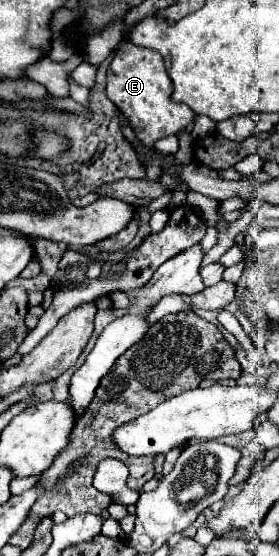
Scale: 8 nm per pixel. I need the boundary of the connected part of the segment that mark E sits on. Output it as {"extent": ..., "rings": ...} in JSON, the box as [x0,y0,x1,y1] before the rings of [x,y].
{"extent":[106,39,194,147],"rings":[[[128,39],[120,41],[108,67],[106,95],[118,109],[122,109],[122,113],[130,119],[136,137],[148,147],[152,147],[152,143],[160,137],[176,135],[194,119],[194,113],[186,103],[176,103],[172,99],[172,79],[168,79],[162,55],[148,47],[136,47]]]}

